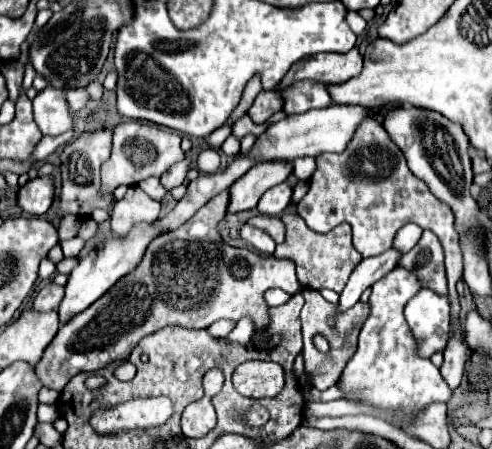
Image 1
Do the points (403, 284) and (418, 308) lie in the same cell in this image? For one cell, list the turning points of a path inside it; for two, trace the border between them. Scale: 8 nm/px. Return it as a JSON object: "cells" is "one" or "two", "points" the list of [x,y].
{"cells":"two","points":[[422,288],[422,291],[419,291],[419,294],[415,295],[415,298],[411,299],[410,303],[407,303],[404,310],[405,319],[413,335]]}

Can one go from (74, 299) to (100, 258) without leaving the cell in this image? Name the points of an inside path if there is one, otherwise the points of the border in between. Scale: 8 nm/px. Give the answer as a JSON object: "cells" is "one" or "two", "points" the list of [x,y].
{"cells":"one","points":[[80,299]]}

